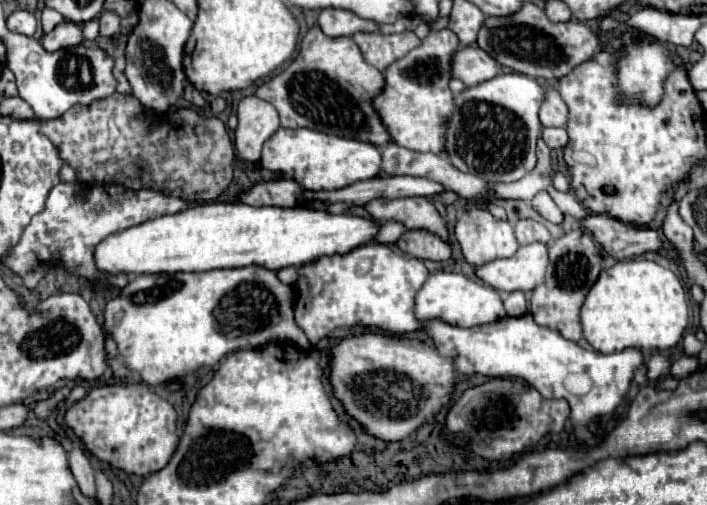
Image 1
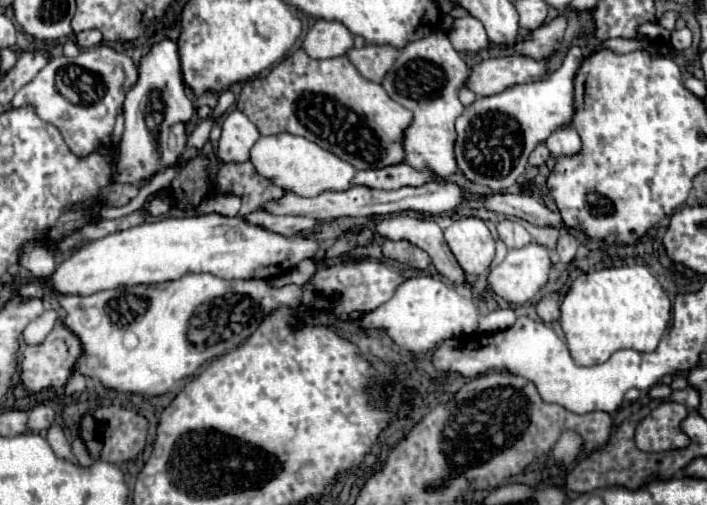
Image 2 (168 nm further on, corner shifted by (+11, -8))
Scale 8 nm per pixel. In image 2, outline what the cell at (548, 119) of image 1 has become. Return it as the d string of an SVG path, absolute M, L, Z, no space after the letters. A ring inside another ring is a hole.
M565 125L557 131L553 131L549 135L549 139L545 141L545 145L549 147L553 157L561 157L561 155L575 155L581 149L581 139L577 135L577 131L571 125Z

